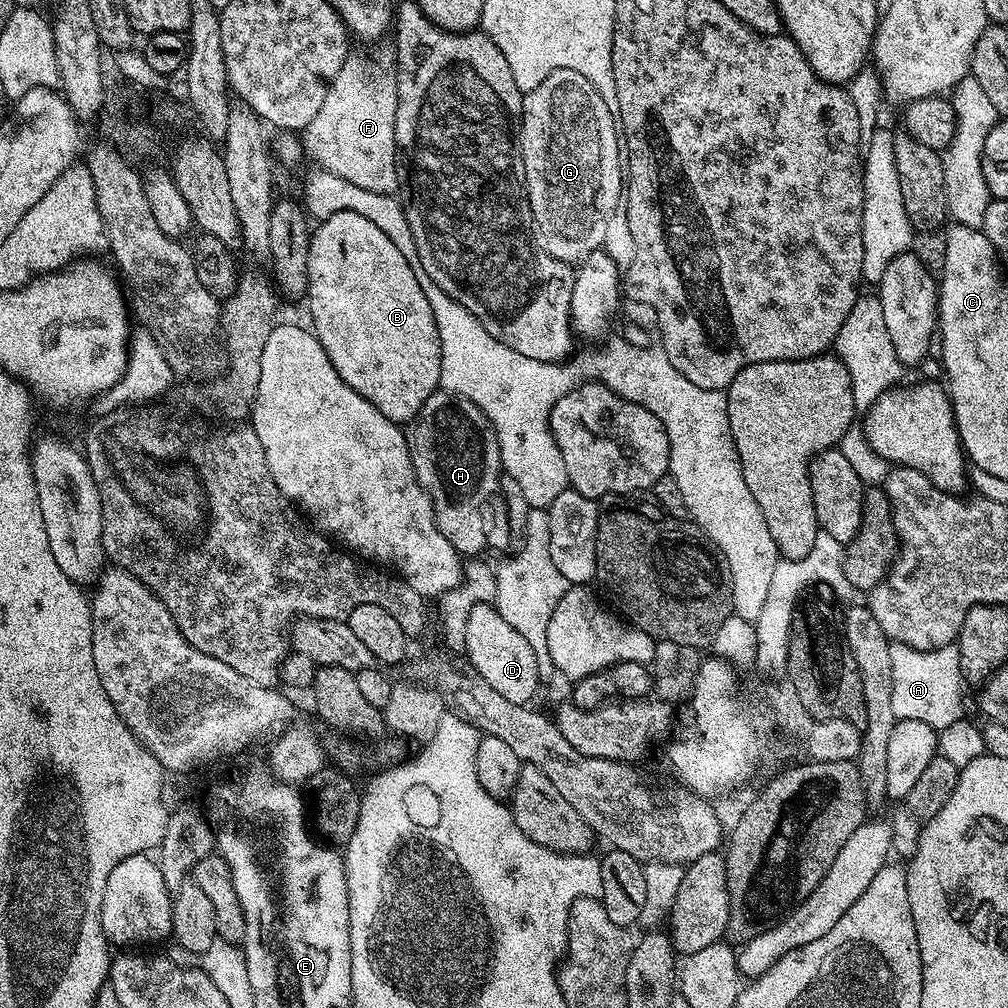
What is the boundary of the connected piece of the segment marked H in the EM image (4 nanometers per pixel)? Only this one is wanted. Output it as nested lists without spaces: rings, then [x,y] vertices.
[[[438,390],[422,406],[422,410],[411,421],[406,439],[408,441],[408,453],[412,459],[412,465],[416,471],[418,482],[426,490],[426,494],[432,503],[432,509],[436,515],[436,525],[454,546],[461,557],[476,558],[481,555],[483,548],[488,544],[488,528],[484,525],[484,503],[488,495],[495,493],[500,486],[502,469],[500,467],[500,447],[496,441],[496,431],[491,424],[474,406],[474,402],[464,400],[461,396],[453,396],[450,392]]]

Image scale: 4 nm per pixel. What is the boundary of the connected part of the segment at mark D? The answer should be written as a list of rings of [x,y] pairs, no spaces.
[[[491,603],[476,604],[470,610],[466,618],[463,651],[468,654],[467,663],[470,667],[482,678],[486,678],[486,682],[494,686],[502,698],[506,698],[506,702],[527,705],[536,687],[541,687],[534,650],[530,650],[526,638],[522,638],[522,634],[518,634],[518,630],[514,630],[514,626],[510,626],[510,622],[506,622],[506,618],[502,618]]]

